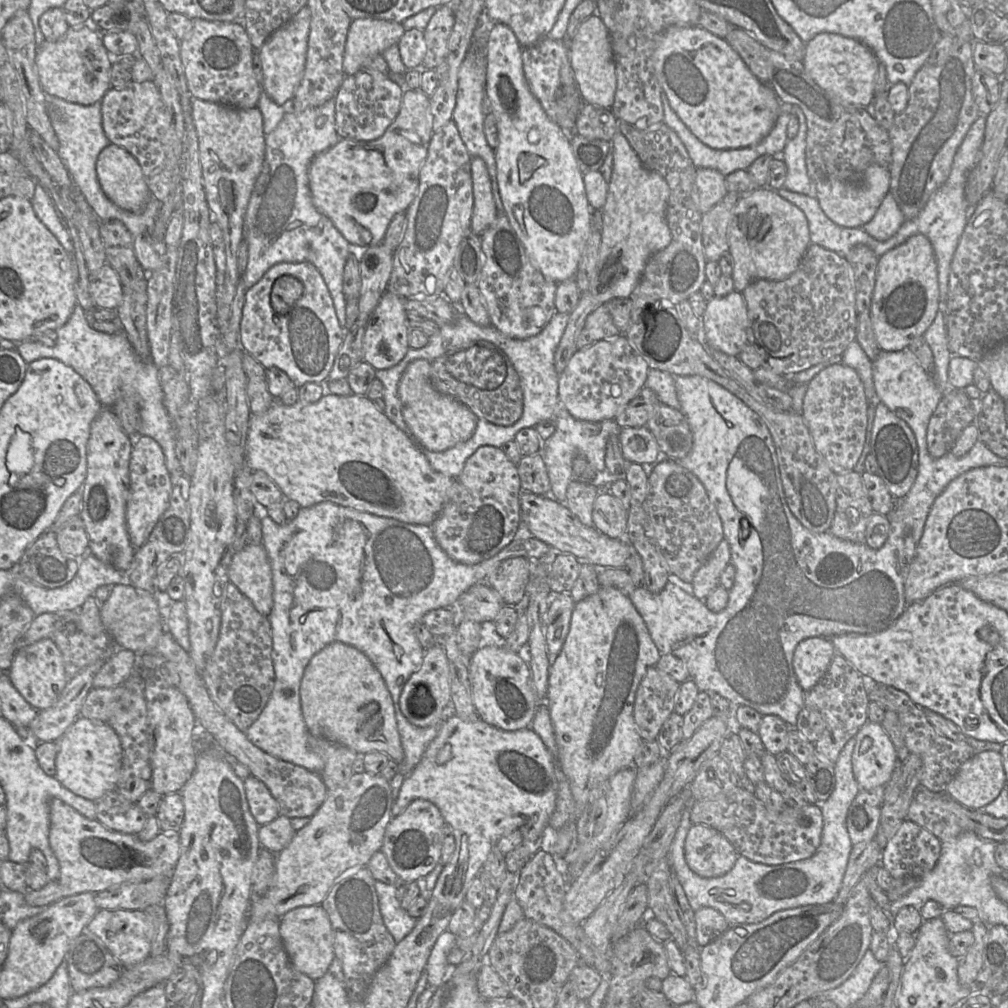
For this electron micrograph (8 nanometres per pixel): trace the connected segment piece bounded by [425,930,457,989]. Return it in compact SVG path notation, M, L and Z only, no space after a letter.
M446 930L437 938L429 954L425 971L428 986L438 988L450 974L448 954L456 947L457 936Z

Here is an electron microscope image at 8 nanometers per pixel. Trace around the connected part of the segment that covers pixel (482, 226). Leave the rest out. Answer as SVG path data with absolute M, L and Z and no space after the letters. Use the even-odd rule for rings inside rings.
M472 158L471 172L474 197L471 230L481 236L494 222L498 211L492 193L491 178L482 158Z

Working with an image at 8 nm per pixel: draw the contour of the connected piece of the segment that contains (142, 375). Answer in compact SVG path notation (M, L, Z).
M76 304L68 321L56 330L57 342L53 347L48 347L37 340L25 340L18 343L16 351L29 364L41 358L54 358L65 365L73 368L80 374L92 387L99 401L104 407L112 408L122 395L138 395L140 398L140 417L139 435L153 438L161 447L166 467L172 479L172 485L180 485L180 479L184 475L180 461L176 455L177 431L173 419L169 416L164 404L164 392L158 376L158 368L153 361L141 359L134 351L127 335L124 331L115 334L100 332L91 328L87 323L86 311L80 304Z

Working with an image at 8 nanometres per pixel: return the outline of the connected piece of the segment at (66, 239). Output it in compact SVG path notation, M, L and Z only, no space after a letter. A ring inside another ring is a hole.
M39 183L35 186L31 203L40 221L54 234L64 249L72 255L73 242L71 237L61 223L49 194Z

